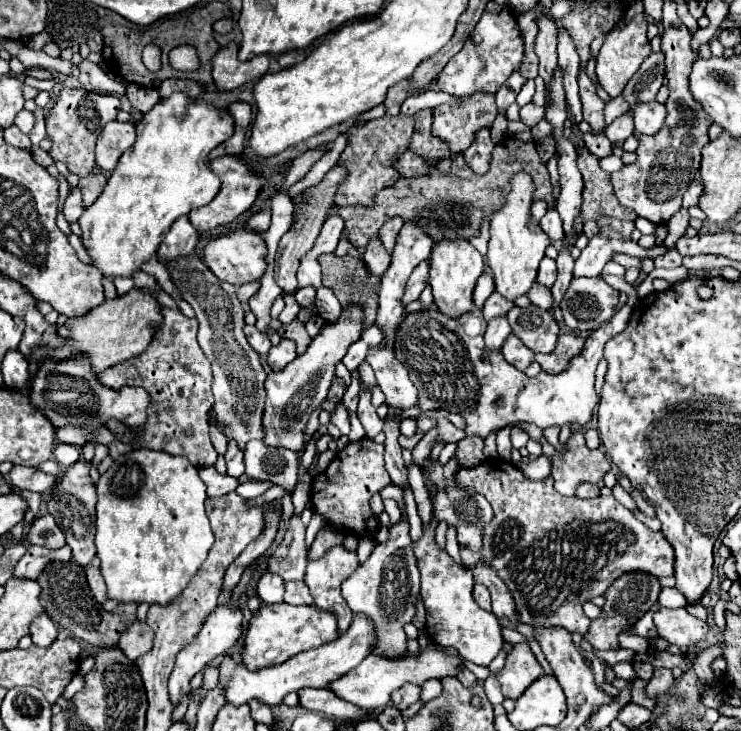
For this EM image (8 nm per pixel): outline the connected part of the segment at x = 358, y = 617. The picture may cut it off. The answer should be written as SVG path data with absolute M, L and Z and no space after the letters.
M354 614L350 628L338 640L324 644L320 648L300 652L294 658L290 658L278 666L250 672L240 664L240 660L226 656L220 666L220 684L226 690L228 702L234 706L248 704L252 698L256 698L268 706L278 706L282 702L282 698L290 692L298 692L302 688L328 688L330 682L342 678L348 670L356 668L372 652L374 644L376 644L374 624L370 622L370 618L362 618L362 614Z

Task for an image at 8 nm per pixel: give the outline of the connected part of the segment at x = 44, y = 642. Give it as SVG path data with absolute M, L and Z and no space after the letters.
M44 612L38 614L30 624L30 636L36 646L50 646L56 634L58 634L56 624Z

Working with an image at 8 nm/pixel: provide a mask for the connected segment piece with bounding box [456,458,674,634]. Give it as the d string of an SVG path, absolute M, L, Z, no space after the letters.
M500 458L486 460L476 468L460 468L456 474L456 486L460 490L474 490L492 506L494 518L482 526L482 550L472 552L460 546L460 558L464 568L474 568L478 560L486 562L502 582L508 586L516 600L522 624L534 626L562 626L568 632L586 634L590 618L582 612L582 604L606 592L606 586L624 574L626 570L646 570L654 576L674 576L674 548L662 532L654 532L644 526L628 508L624 508L614 496L596 496L592 500L580 500L562 496L554 490L552 476L544 480L530 480L524 472Z

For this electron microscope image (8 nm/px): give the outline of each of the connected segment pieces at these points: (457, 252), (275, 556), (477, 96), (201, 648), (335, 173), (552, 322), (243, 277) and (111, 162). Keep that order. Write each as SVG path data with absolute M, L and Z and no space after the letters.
M466 240L436 242L432 248L432 254L430 254L430 280L428 280L428 284L432 286L432 292L434 292L436 306L452 318L474 310L474 302L470 302L470 298L472 298L474 282L480 278L482 272L484 272L484 258L470 242L466 242Z
M292 514L284 540L270 554L264 568L272 574L280 574L284 580L302 580L306 564L308 564L304 532L306 532L306 526L300 514Z
M474 92L472 96L458 98L460 104L442 104L434 108L434 122L432 122L432 134L440 140L444 140L452 154L464 154L464 150L474 142L474 134L482 128L492 126L496 118L496 102L494 94L486 92Z
M228 600L226 604L218 604L210 614L208 618L204 620L196 640L190 644L190 646L184 646L178 656L176 656L176 664L174 664L174 670L170 674L170 680L168 680L168 692L170 692L170 698L172 698L172 704L178 706L180 698L190 690L190 680L194 674L202 672L214 658L218 656L226 656L228 650L238 642L242 634L242 610L240 610L240 604Z
M334 166L320 184L300 192L298 196L292 198L294 202L294 222L290 226L290 230L280 238L278 244L278 252L276 252L276 262L274 262L274 280L276 284L288 294L294 292L298 282L296 282L296 274L294 270L298 268L298 258L302 258L302 254L306 254L306 250L310 250L310 246L314 246L316 236L322 228L322 224L326 222L326 214L330 210L330 206L334 206L334 194L336 194L336 186L340 186L346 178L346 170L342 166Z
M534 304L528 308L512 308L508 314L512 332L532 350L532 352L552 352L558 342L558 320L552 312L542 310Z
M236 230L226 236L212 238L204 246L204 254L202 254L202 260L212 270L212 274L228 284L234 284L234 286L242 286L250 280L260 280L266 270L264 258L266 258L266 244L260 234L250 232L250 230Z
M118 120L108 122L96 140L96 164L104 172L112 172L122 152L134 144L134 138L136 136L132 124L124 124Z

